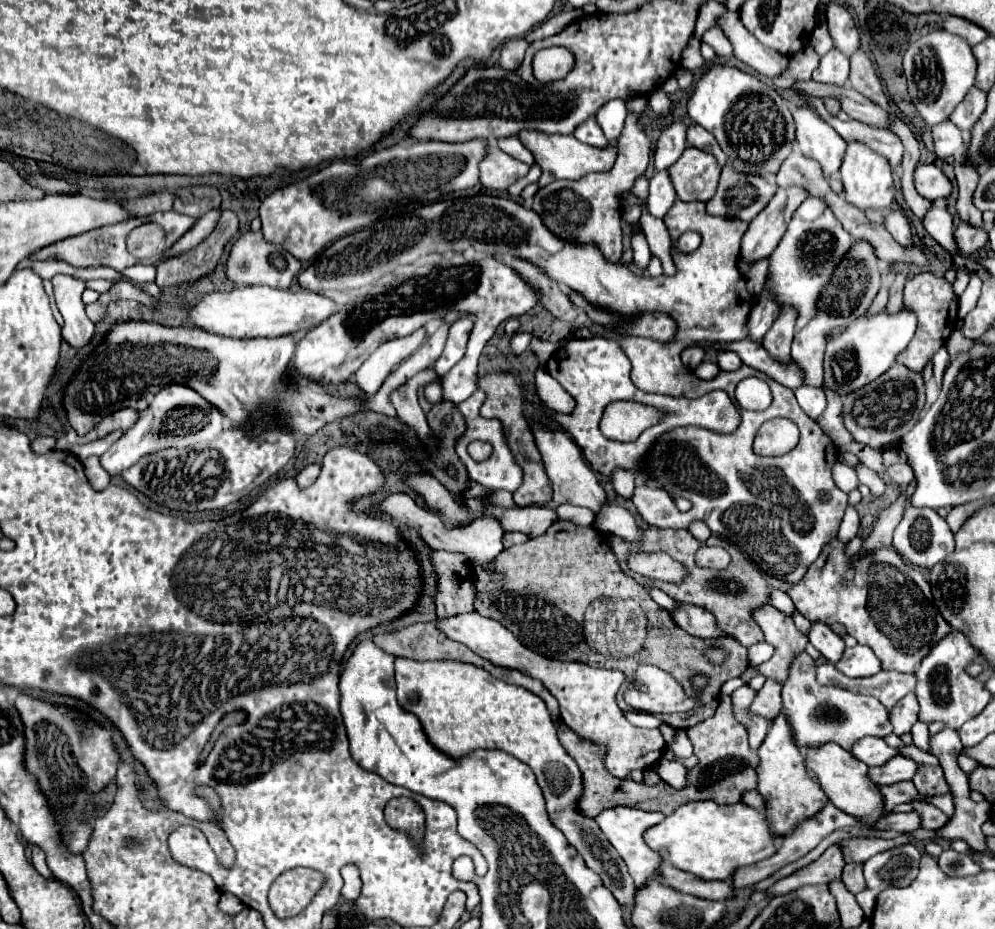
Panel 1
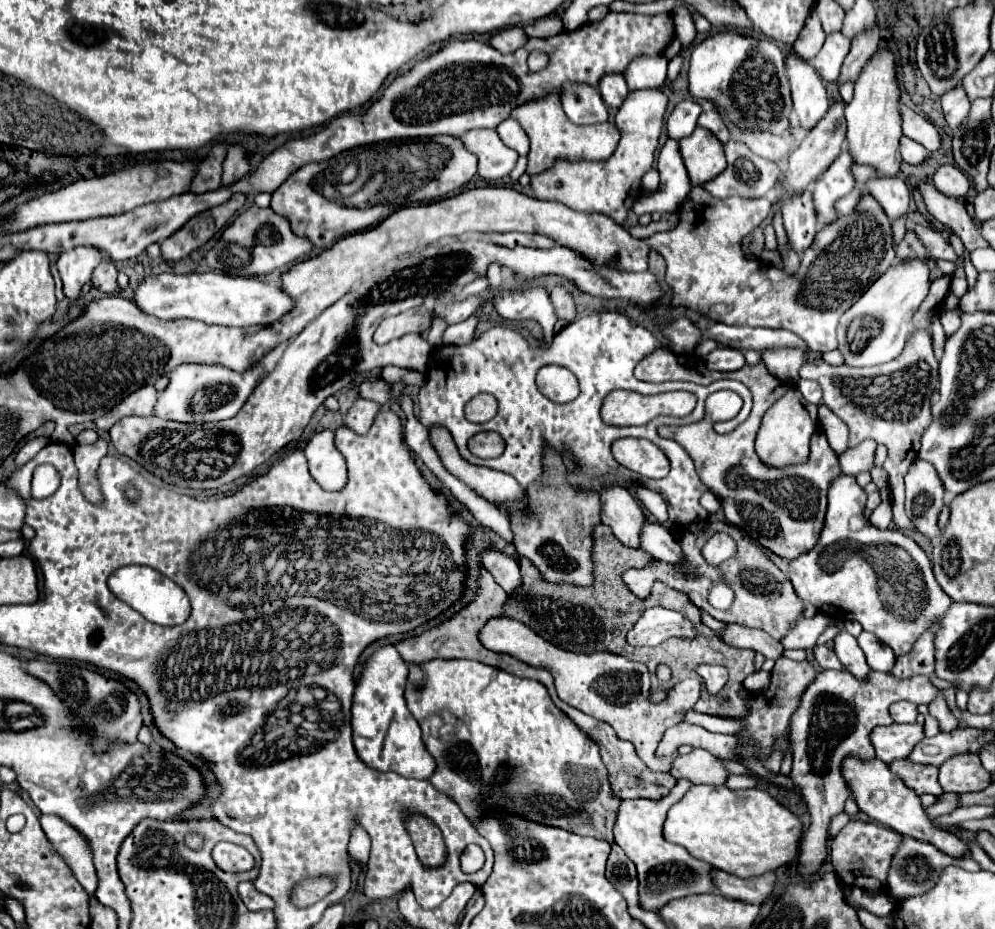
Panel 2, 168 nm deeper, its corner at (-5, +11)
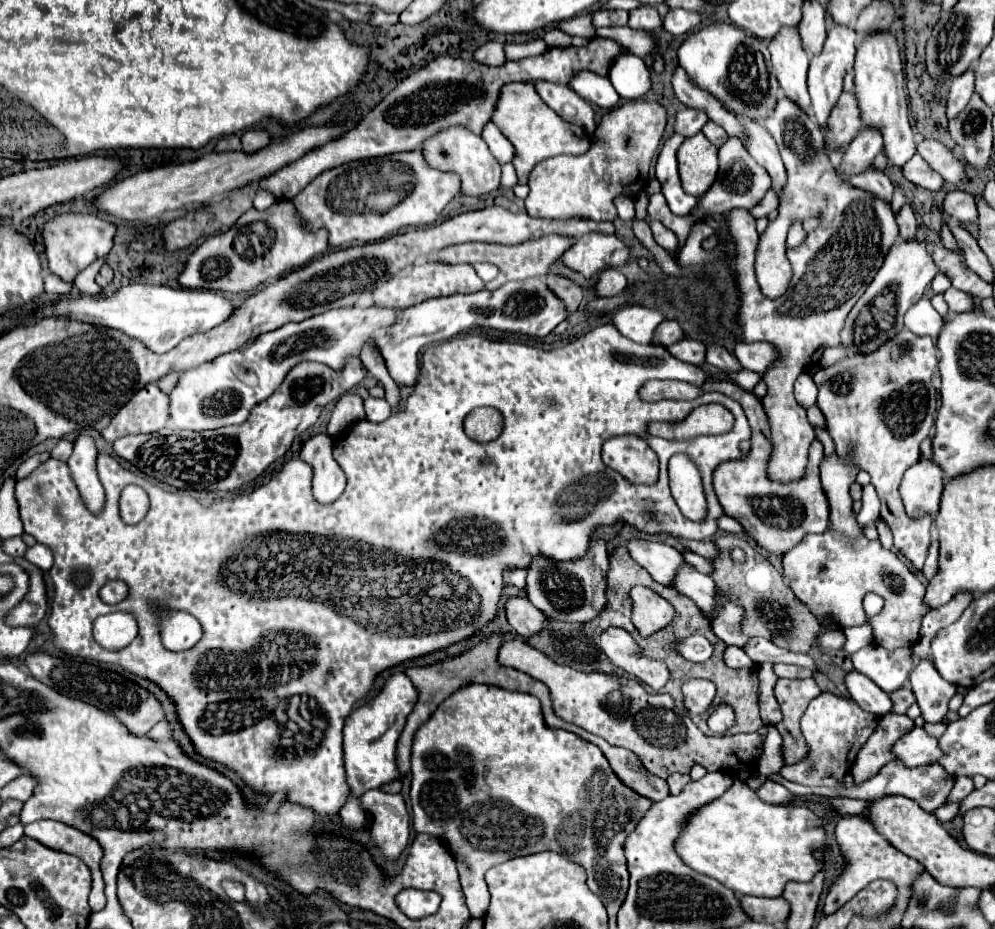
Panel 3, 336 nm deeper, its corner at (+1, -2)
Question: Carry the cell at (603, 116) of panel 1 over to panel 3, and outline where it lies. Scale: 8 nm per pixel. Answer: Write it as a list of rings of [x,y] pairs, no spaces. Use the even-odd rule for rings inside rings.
[[[576,72],[570,78],[570,88],[576,94],[580,94],[582,98],[586,98],[588,102],[594,102],[606,110],[614,108],[620,100],[620,96],[614,90],[614,86],[610,84],[610,80],[606,76],[594,74],[594,72]]]

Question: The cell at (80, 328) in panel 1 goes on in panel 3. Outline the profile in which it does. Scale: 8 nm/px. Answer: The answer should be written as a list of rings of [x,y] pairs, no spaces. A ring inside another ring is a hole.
[[[58,214],[50,218],[44,228],[42,228],[42,238],[44,238],[44,248],[46,248],[46,258],[50,270],[60,276],[66,282],[72,282],[80,270],[90,266],[96,258],[106,256],[112,248],[112,240],[116,234],[116,224],[100,218],[98,214]]]

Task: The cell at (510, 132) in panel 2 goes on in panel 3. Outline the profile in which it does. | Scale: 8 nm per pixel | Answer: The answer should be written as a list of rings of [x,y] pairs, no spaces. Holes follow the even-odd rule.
[[[490,122],[484,126],[482,130],[482,138],[484,142],[488,144],[490,152],[494,154],[494,158],[500,162],[500,164],[506,164],[512,160],[512,144],[506,140],[506,136]]]

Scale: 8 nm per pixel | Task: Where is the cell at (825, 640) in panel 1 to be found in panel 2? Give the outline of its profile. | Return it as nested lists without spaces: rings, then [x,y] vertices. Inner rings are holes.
[[[840,631],[834,637],[834,651],[852,675],[856,675],[858,679],[864,679],[868,675],[870,669],[866,665],[866,657],[864,657],[862,649],[858,647],[858,641],[854,635],[850,635],[848,631]]]

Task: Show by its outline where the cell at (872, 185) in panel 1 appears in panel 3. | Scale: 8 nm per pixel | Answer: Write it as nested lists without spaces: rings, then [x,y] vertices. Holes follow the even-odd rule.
[[[890,30],[870,32],[856,44],[856,64],[854,64],[854,94],[858,96],[858,106],[862,112],[864,126],[878,128],[884,136],[884,152],[890,164],[906,164],[916,154],[914,134],[908,122],[908,102],[904,92],[904,62],[896,36]]]

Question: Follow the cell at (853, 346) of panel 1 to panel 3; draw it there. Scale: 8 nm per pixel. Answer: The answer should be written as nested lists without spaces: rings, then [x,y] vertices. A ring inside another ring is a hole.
[[[896,240],[896,244],[892,244],[892,248],[888,250],[882,268],[878,270],[878,274],[874,276],[872,284],[866,288],[864,296],[858,300],[858,304],[852,308],[850,316],[846,318],[846,328],[842,330],[842,344],[848,346],[848,354],[854,352],[874,352],[874,348],[878,348],[880,344],[884,344],[886,340],[890,340],[890,336],[896,336],[902,328],[904,328],[904,314],[906,310],[914,304],[914,300],[920,300],[926,286],[934,280],[938,268],[934,264],[932,258],[932,250],[930,244],[926,240]]]

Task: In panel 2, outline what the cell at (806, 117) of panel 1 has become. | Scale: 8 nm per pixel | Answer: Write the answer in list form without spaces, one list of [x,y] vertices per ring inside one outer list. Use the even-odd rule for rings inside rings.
[[[796,53],[790,55],[786,71],[800,127],[804,131],[810,131],[830,109],[824,83],[820,75],[816,75],[814,67],[810,63],[804,63],[804,59],[800,59]]]

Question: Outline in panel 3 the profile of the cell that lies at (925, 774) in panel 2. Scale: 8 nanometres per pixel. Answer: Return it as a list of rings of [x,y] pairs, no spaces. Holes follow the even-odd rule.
[[[894,760],[890,764],[886,764],[876,776],[872,776],[870,780],[856,784],[852,788],[840,790],[840,794],[830,792],[830,796],[834,798],[860,798],[860,800],[878,800],[882,796],[904,796],[914,800],[916,804],[922,806],[922,810],[926,812],[934,812],[936,808],[940,808],[942,804],[946,804],[946,798],[950,794],[954,786],[954,776],[950,776],[940,764],[928,764],[928,766],[916,766],[916,768],[908,768],[902,760]]]

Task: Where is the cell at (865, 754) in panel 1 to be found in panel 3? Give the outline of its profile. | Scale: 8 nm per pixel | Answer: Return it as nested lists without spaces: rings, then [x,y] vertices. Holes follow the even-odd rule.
[[[914,728],[906,736],[894,744],[894,754],[906,762],[906,766],[922,766],[932,764],[942,758],[942,748],[938,746],[938,738],[928,734],[924,728]]]

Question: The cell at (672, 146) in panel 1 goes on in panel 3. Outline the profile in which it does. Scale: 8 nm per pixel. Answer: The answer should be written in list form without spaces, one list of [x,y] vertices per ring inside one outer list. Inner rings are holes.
[[[684,108],[676,116],[676,132],[682,136],[694,136],[702,130],[702,126],[708,122],[708,114],[704,110],[696,108]]]

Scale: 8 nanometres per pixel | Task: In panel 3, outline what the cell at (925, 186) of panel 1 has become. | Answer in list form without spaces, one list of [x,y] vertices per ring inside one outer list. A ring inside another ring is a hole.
[[[954,190],[944,200],[944,212],[962,224],[970,224],[978,220],[978,208],[974,202],[974,196],[962,190]]]

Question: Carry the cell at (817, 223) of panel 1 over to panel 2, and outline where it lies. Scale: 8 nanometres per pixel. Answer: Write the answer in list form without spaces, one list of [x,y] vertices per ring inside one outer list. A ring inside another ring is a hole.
[[[842,151],[840,157],[828,167],[828,171],[814,183],[812,201],[820,225],[830,225],[840,217],[836,211],[836,201],[848,195],[856,185],[850,175],[850,165],[852,159],[848,159],[848,153]]]

